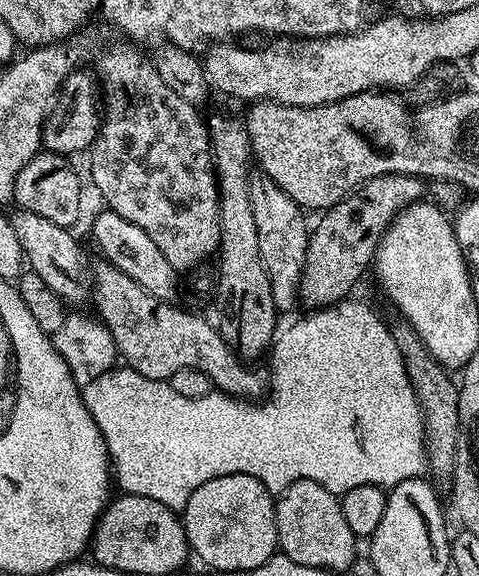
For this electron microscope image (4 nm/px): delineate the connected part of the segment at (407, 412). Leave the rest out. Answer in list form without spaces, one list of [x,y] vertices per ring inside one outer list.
[[[345,298],[339,300],[337,304],[330,304],[311,311],[309,313],[311,316],[296,321],[291,328],[286,328],[283,332],[281,329],[275,335],[274,342],[268,349],[270,386],[268,395],[261,402],[240,400],[236,396],[230,396],[227,392],[217,390],[208,391],[202,397],[193,400],[178,394],[169,382],[149,380],[144,378],[144,374],[125,366],[115,366],[110,371],[100,374],[94,381],[88,382],[81,389],[82,401],[88,414],[92,414],[96,426],[104,438],[106,453],[110,455],[112,476],[117,487],[119,484],[122,487],[121,491],[128,495],[146,495],[148,498],[162,502],[170,509],[182,510],[185,509],[190,495],[200,486],[204,486],[204,482],[208,482],[214,476],[227,476],[228,474],[248,474],[262,483],[271,494],[282,492],[297,480],[311,480],[324,486],[324,490],[341,494],[353,490],[355,486],[364,486],[365,484],[375,484],[389,490],[395,484],[405,480],[419,479],[427,471],[426,440],[422,436],[422,411],[418,405],[412,382],[404,368],[404,358],[400,354],[400,346],[396,346],[385,319],[382,321],[368,305],[352,299]]]

